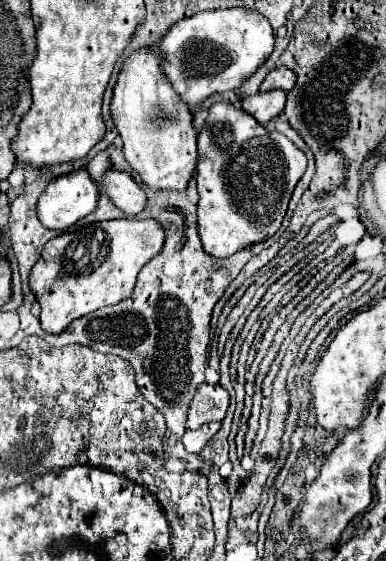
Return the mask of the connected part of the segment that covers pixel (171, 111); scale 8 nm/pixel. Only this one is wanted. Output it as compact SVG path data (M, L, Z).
M144 48L124 62L124 70L114 86L110 112L124 144L124 156L140 174L142 182L160 190L186 188L188 178L194 174L198 164L192 112L164 78L158 52Z

